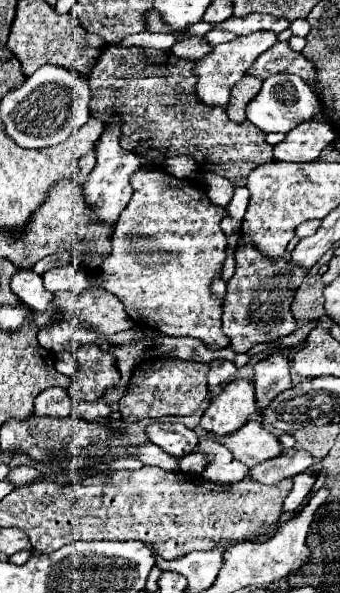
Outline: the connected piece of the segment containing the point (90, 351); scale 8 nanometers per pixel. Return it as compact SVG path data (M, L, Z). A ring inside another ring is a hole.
M99 345L79 347L75 359L79 371L73 377L73 387L69 387L69 395L75 403L99 399L107 387L117 385L121 379L119 369L115 369L115 357Z

